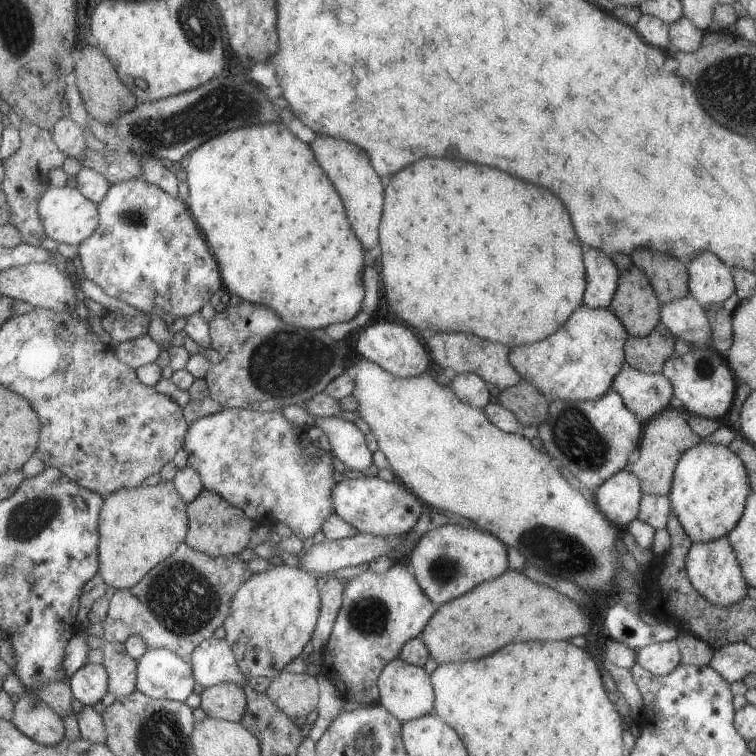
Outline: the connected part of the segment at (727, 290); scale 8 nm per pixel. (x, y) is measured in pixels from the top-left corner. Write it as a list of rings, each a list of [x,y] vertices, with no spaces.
[[[704,251],[684,263],[689,274],[689,294],[700,304],[722,305],[735,293],[731,268],[714,253]]]

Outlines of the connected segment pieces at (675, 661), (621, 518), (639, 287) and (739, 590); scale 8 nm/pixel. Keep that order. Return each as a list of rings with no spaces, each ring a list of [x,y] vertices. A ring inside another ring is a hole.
[[[678,641],[649,644],[636,651],[637,663],[653,675],[667,675],[681,663]]]
[[[628,468],[613,474],[590,494],[598,509],[620,530],[639,518],[642,495],[641,480]]]
[[[638,267],[619,276],[611,309],[633,337],[648,336],[661,322],[661,302],[649,278]]]
[[[728,537],[707,543],[693,542],[685,560],[685,567],[692,586],[716,606],[729,607],[747,597],[746,590],[749,584],[744,578],[736,551]]]

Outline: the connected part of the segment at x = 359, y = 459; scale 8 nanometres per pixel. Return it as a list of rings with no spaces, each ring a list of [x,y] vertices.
[[[315,417],[314,425],[318,425],[328,435],[332,454],[338,457],[348,470],[368,470],[373,461],[373,452],[368,448],[365,434],[353,423],[341,417]]]

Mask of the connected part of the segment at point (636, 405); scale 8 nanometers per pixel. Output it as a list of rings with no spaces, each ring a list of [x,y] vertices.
[[[625,364],[614,377],[614,389],[642,423],[671,406],[673,386],[664,374],[643,373]]]

